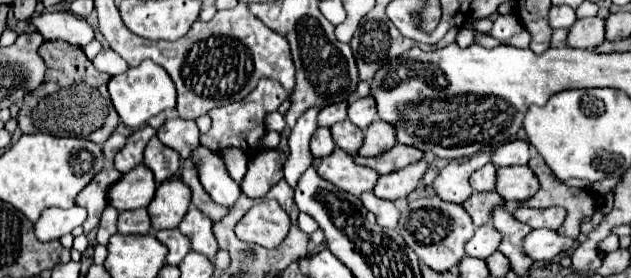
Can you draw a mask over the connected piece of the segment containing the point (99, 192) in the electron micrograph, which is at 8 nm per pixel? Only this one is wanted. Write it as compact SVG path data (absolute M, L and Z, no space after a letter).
M107 166L75 198L75 204L83 206L87 210L87 220L83 222L85 232L91 232L93 228L97 228L99 214L103 214L103 210L107 206L107 192L119 178L121 178L121 174L113 166Z

